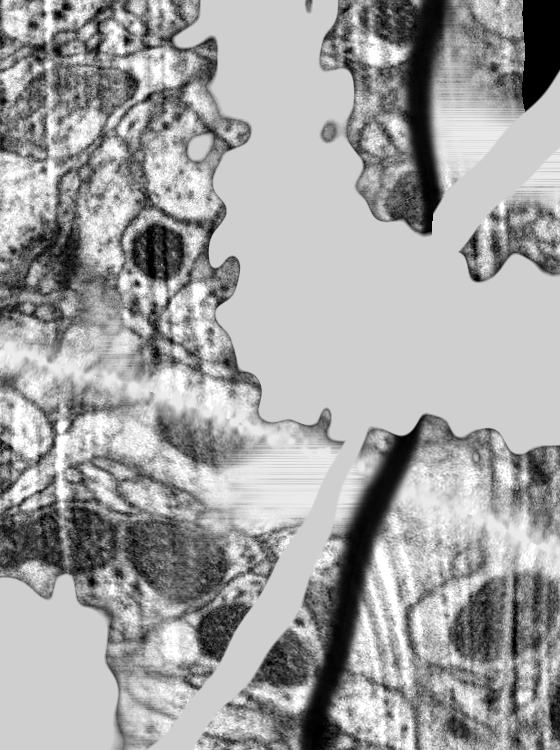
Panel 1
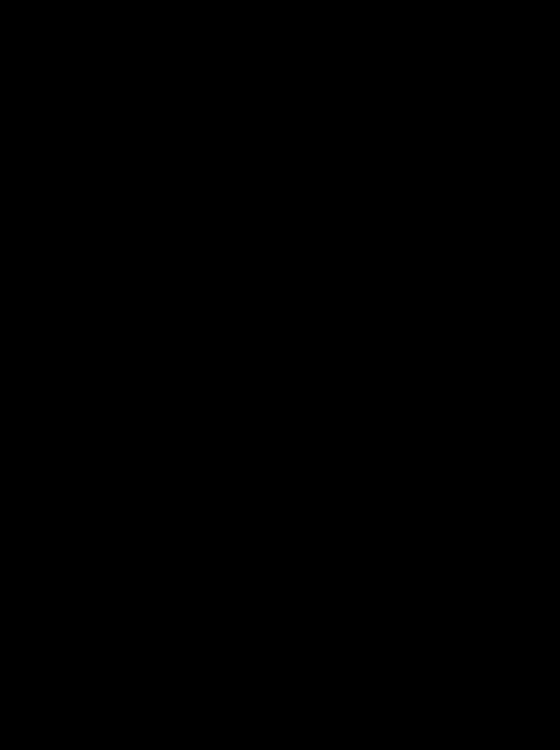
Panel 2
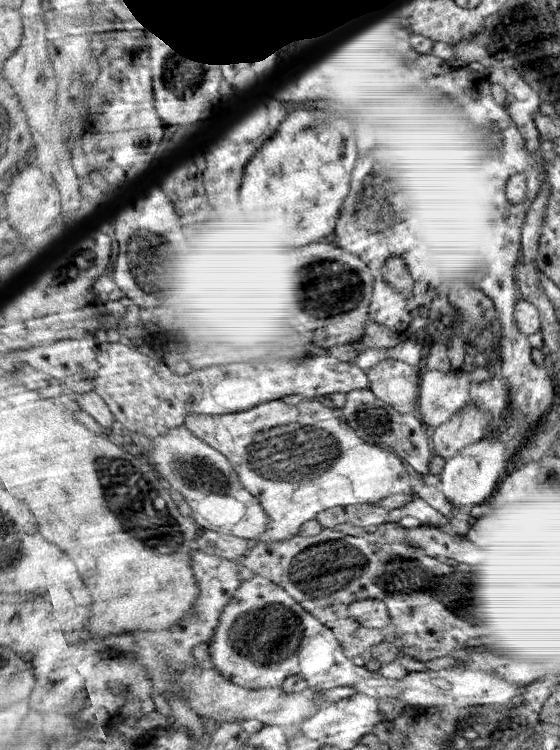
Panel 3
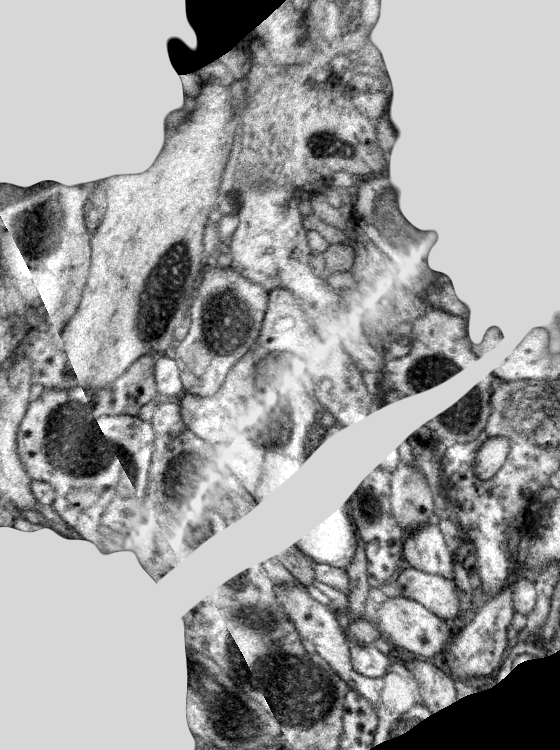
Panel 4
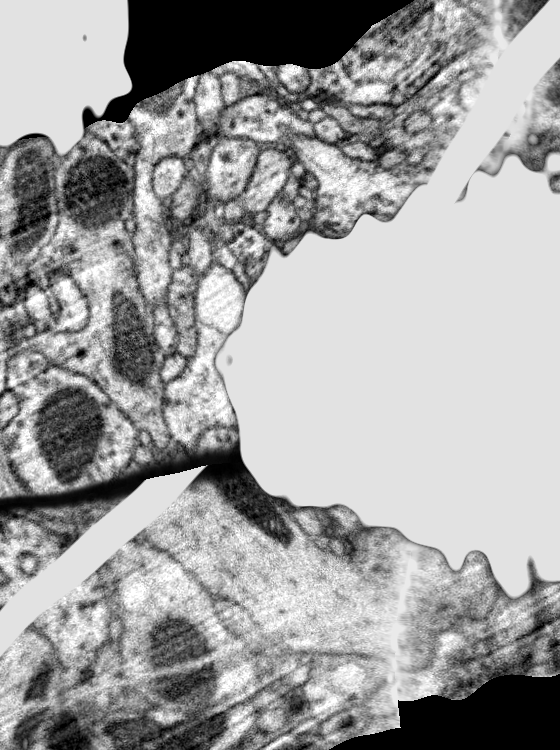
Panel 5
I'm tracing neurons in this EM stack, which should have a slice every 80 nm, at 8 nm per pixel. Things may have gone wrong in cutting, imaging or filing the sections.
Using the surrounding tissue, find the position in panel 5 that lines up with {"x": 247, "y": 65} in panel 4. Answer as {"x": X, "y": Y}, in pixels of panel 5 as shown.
{"x": 457, "y": 642}

